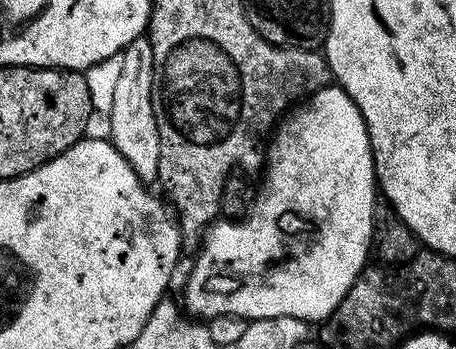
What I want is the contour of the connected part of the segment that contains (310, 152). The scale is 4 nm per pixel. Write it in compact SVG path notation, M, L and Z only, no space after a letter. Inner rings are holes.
M338 86L317 90L274 129L262 176L263 189L258 189L258 199L248 215L239 220L216 219L203 236L183 288L182 307L195 318L236 316L250 322L292 316L304 322L322 322L345 298L368 263L377 203L369 134L346 90Z

